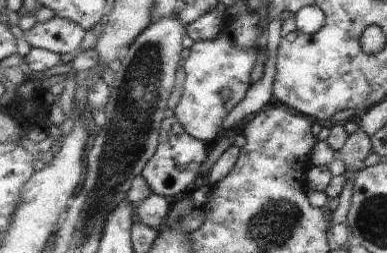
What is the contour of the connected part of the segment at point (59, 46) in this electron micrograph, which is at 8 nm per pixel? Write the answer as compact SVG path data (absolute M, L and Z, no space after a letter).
M54 17L37 23L23 37L32 48L39 47L61 55L80 50L86 30L75 21Z

